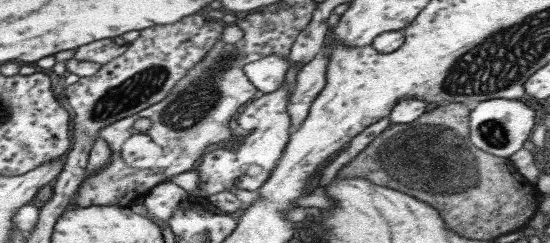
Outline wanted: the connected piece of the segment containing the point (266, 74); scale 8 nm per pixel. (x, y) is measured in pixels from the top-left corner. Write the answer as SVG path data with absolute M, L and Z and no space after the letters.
M267 55L263 59L253 61L252 64L247 63L244 66L244 74L255 88L263 94L268 94L283 83L288 67L287 57L283 59L277 55Z

